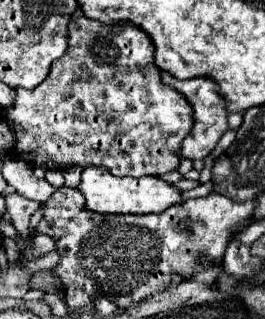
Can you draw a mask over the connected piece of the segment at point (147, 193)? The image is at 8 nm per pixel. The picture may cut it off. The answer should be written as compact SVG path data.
M95 166L83 170L77 188L85 196L85 208L99 214L151 214L151 212L167 210L169 206L181 200L181 192L157 176L117 178L109 174L107 168L95 168Z

